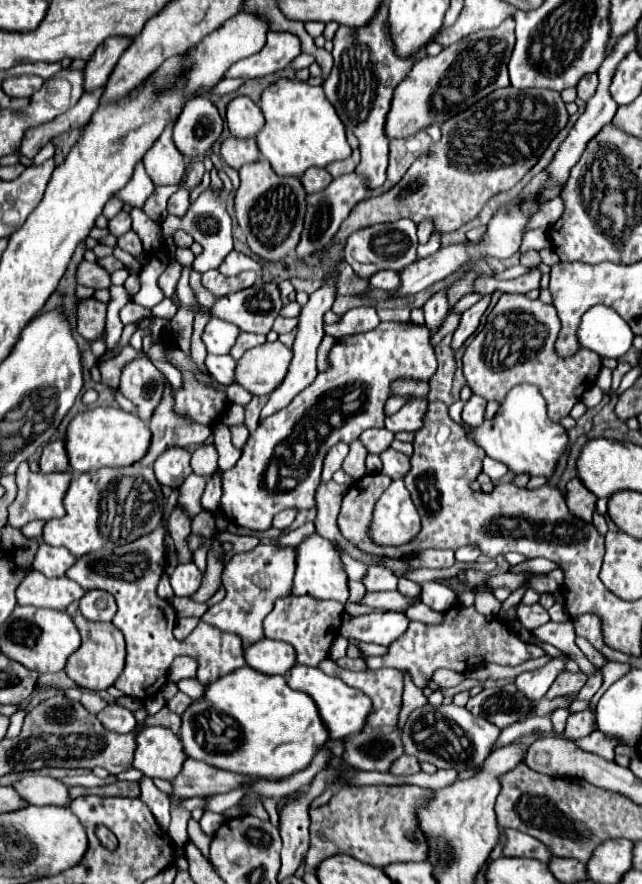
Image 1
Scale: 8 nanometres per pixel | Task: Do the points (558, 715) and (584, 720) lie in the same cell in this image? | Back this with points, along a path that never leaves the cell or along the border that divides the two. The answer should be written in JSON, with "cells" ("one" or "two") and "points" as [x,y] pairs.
{"cells":"two","points":[[563,736],[566,728],[566,721],[570,713]]}

